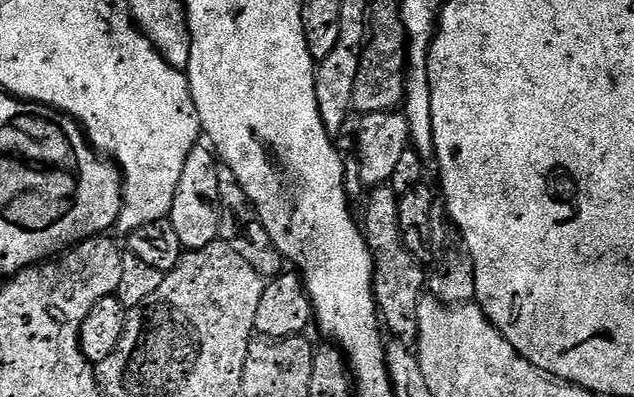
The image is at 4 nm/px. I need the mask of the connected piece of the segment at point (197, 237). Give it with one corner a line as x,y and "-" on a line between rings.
199,144
188,152
188,160
184,160
184,172
180,172
180,184
176,184
176,196
172,200
172,208
168,220
172,228
176,228
176,236
180,236
183,251
203,250
208,244
219,241
222,225
222,201
220,200
220,180
218,179
219,159
209,145

